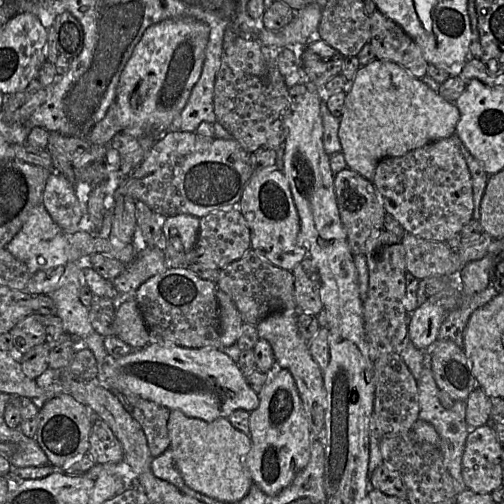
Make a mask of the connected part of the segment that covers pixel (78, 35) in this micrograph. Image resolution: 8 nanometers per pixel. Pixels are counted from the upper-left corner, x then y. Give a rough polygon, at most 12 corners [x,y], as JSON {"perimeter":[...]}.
{"perimeter":[[66,11],[54,28],[59,54],[70,61],[84,46],[81,23]]}

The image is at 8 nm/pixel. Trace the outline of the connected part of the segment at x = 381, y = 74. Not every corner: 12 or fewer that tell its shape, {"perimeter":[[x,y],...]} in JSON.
{"perimeter":[[374,59],[347,88],[348,169],[452,137],[460,113],[405,68]]}

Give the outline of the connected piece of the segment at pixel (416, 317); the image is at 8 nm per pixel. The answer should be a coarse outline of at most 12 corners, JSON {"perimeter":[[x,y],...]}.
{"perimeter":[[434,303],[409,317],[408,337],[421,351],[437,341],[449,311]]}

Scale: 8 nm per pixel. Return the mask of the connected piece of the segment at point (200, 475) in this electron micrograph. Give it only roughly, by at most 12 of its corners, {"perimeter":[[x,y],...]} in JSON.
{"perimeter":[[172,410],[168,433],[188,487],[226,503],[253,485],[251,438],[227,418]]}

